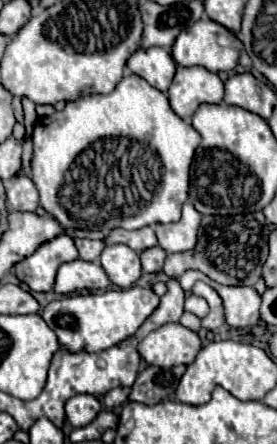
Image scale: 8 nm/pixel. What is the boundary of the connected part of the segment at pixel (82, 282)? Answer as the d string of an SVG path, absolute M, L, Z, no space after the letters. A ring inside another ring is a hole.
M82 259L62 263L56 275L54 291L60 295L68 295L82 289L106 289L110 279L100 263L88 263Z

